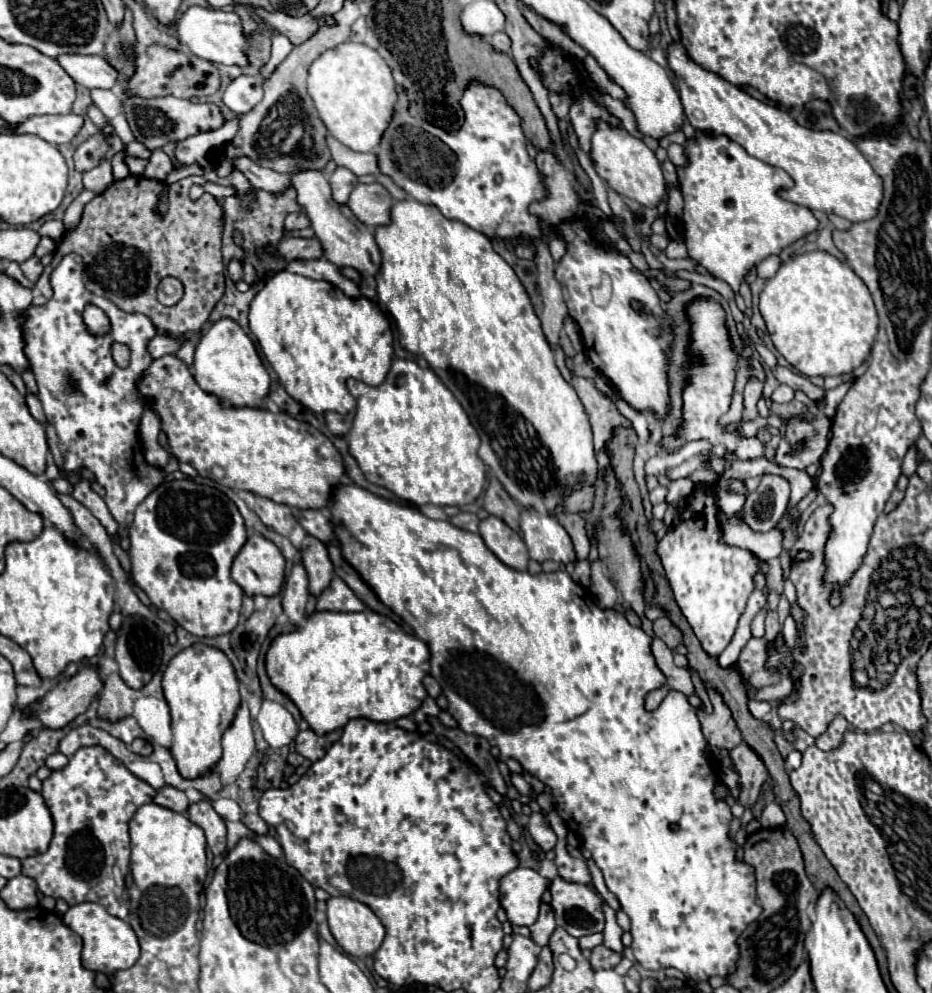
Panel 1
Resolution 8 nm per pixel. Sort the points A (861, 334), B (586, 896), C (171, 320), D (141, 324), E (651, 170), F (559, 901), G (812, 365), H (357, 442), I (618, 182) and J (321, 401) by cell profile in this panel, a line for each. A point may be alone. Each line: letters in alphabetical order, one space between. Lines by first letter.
A G
B F
C
D
E I
H
J

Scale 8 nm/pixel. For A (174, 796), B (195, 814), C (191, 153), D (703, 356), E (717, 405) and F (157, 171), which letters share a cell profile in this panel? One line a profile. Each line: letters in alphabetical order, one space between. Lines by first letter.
A
B
C
D E
F

